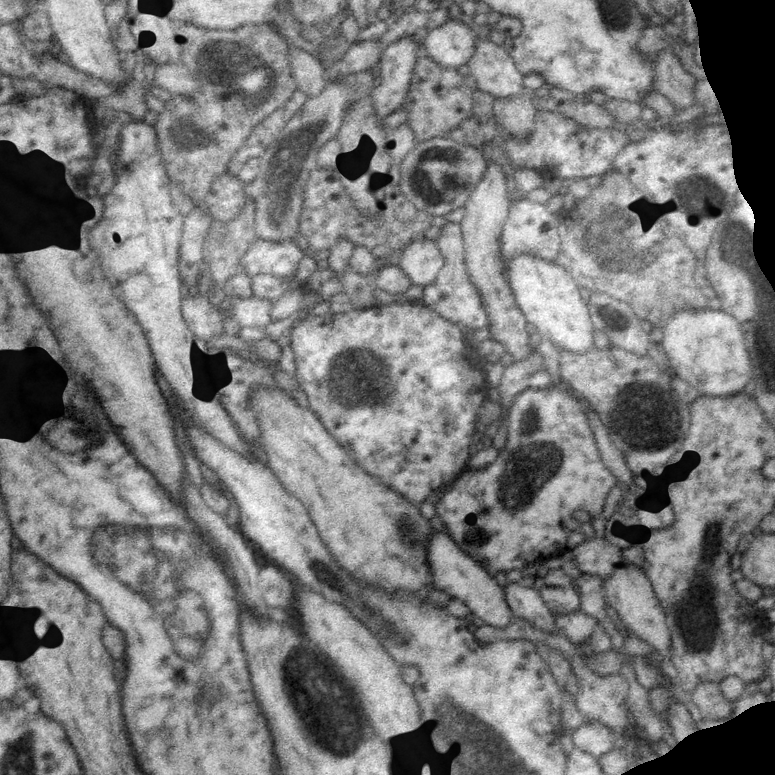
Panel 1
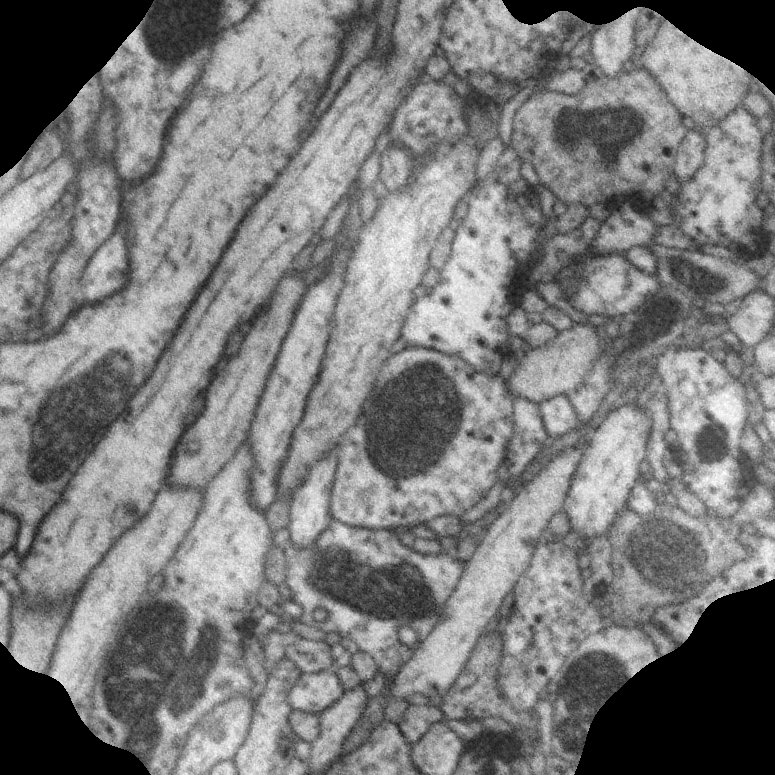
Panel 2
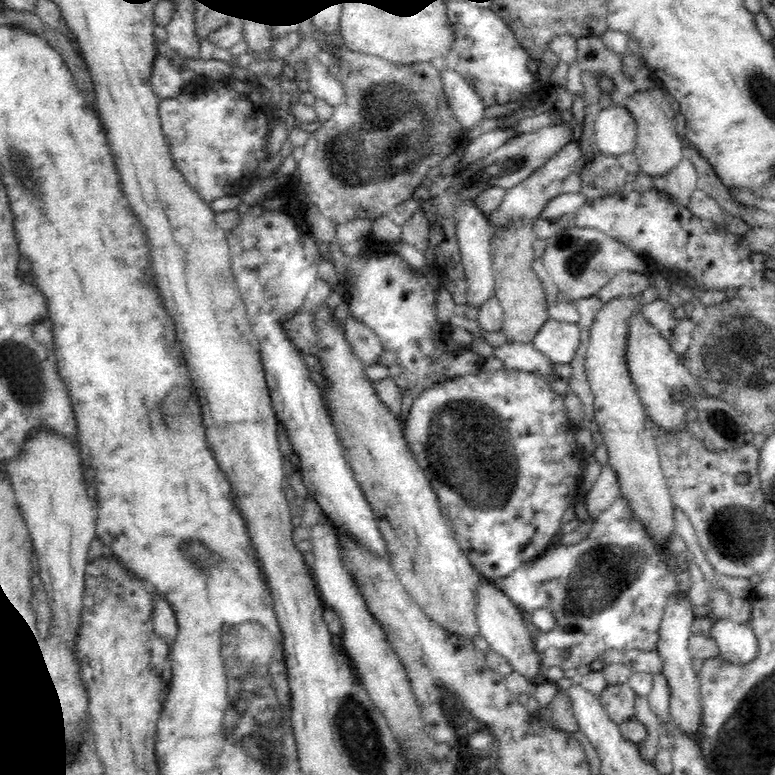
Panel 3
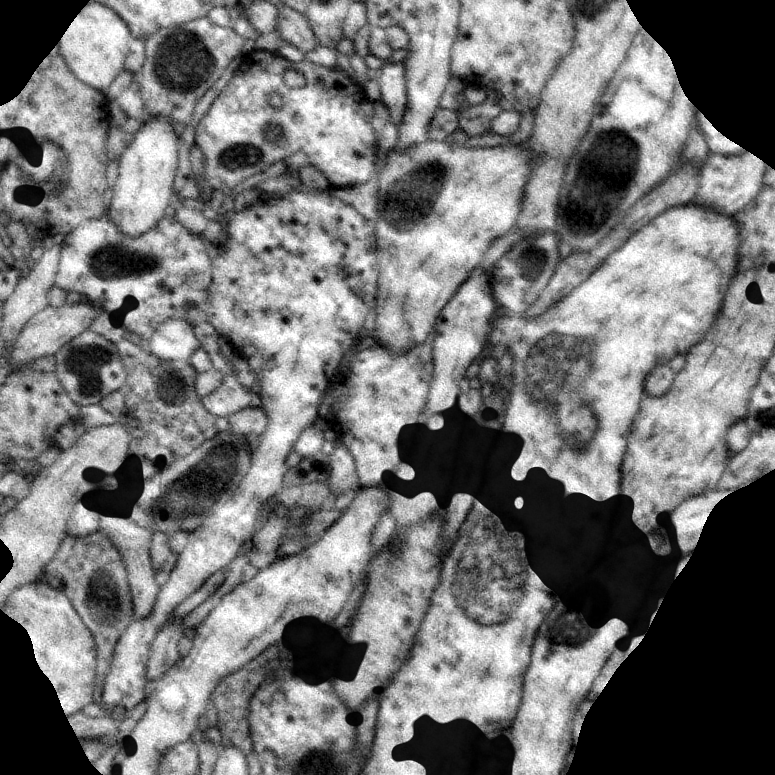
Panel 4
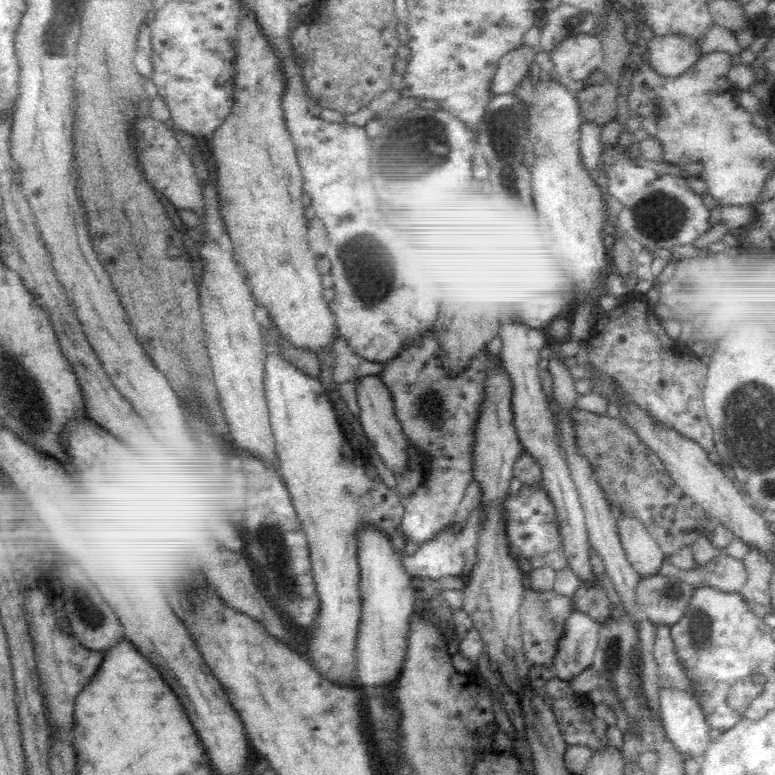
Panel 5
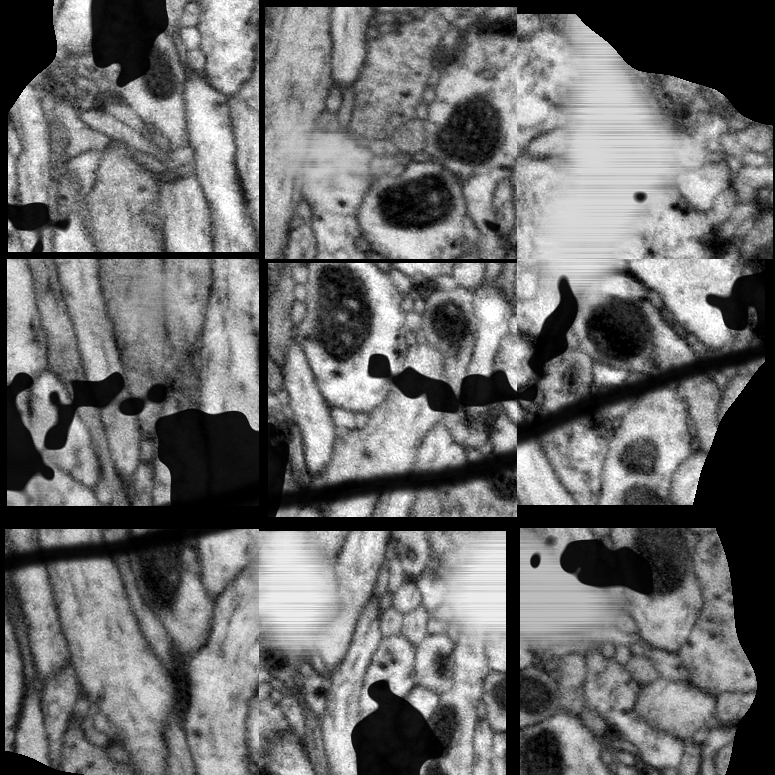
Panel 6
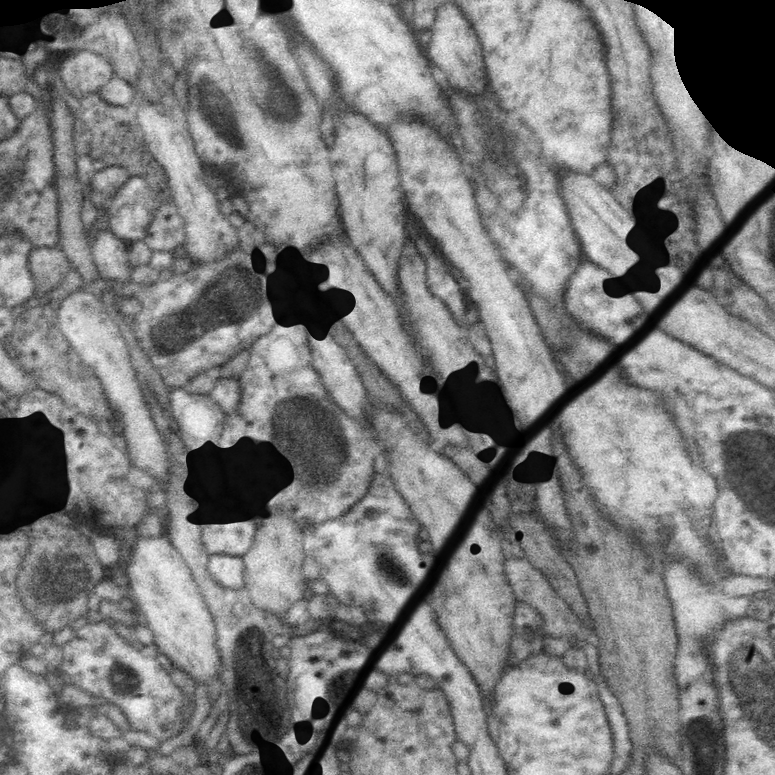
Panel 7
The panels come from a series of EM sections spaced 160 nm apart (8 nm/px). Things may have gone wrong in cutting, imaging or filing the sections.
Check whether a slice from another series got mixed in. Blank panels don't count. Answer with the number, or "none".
none

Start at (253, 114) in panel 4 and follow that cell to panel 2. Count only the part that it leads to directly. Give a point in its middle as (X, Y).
(370, 584)

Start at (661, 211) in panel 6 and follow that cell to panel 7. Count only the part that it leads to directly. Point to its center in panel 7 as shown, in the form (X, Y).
(37, 738)

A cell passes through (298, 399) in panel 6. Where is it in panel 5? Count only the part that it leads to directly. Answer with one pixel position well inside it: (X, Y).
(383, 431)

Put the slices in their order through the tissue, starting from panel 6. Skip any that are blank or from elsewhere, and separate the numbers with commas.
6, 5, 7, 2, 3, 1, 4

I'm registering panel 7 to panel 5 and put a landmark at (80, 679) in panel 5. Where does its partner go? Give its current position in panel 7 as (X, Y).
(619, 119)

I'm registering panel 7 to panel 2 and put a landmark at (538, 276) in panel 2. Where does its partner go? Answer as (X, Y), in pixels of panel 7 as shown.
(360, 637)

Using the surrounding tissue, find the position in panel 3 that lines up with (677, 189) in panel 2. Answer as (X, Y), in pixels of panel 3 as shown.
(462, 107)

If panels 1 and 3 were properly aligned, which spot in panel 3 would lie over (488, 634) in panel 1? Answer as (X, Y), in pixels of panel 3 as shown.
(540, 719)

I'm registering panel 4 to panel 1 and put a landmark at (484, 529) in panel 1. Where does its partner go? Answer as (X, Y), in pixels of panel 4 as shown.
(361, 143)

